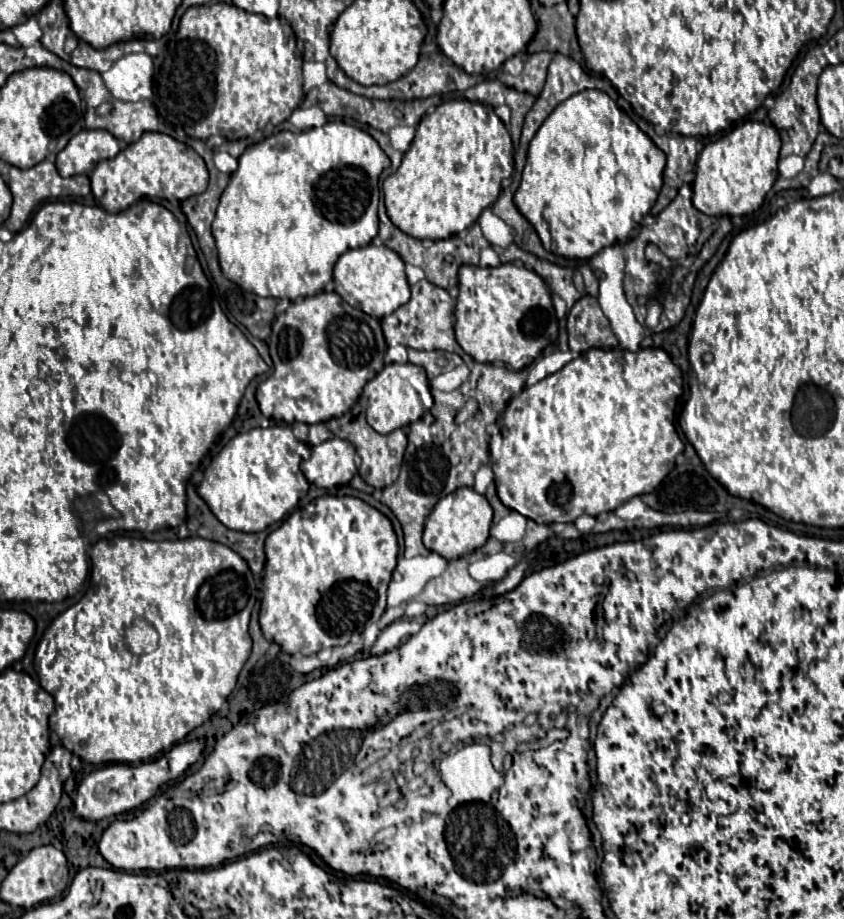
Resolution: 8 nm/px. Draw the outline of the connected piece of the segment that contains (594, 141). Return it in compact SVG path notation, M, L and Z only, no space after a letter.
M591 89L571 95L535 133L521 185L515 193L517 209L535 225L543 247L569 259L589 259L601 249L625 241L651 211L663 185L665 153L625 115L607 93Z

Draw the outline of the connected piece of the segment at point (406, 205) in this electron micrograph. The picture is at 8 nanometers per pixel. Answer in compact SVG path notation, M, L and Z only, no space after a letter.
M451 99L441 103L433 113L417 125L417 135L403 157L397 173L389 175L382 184L389 219L415 239L447 239L471 227L483 209L491 207L499 193L501 181L513 173L513 143L507 127L497 117L491 105L471 103L467 99Z

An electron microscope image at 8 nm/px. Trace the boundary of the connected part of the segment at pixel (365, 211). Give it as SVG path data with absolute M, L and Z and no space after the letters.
M336 120L327 121L321 127L313 127L313 129L305 129L301 133L293 133L293 131L279 131L271 137L267 137L265 141L249 147L241 157L239 157L239 169L231 175L231 181L227 185L227 189L221 195L221 203L217 207L217 215L213 221L213 237L217 243L217 251L219 251L219 263L221 263L221 271L223 275L237 283L241 289L255 293L259 297L275 297L275 299L297 299L297 297L309 297L309 295L317 295L319 291L323 291L323 287L333 279L333 265L339 259L341 253L345 253L347 249L359 249L371 243L371 239L377 235L377 203L379 203L379 175L389 167L387 155L383 153L383 149L377 145L377 141L347 123Z

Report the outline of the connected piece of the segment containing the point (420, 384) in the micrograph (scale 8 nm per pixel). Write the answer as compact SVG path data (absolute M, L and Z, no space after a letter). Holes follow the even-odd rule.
M392 363L375 375L363 389L359 404L366 410L366 420L377 433L391 433L393 429L405 427L431 409L433 397L425 371L412 363ZM419 393L419 395L417 395ZM421 397L421 399L419 399Z

